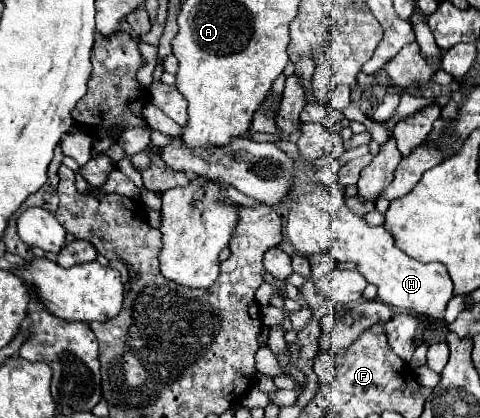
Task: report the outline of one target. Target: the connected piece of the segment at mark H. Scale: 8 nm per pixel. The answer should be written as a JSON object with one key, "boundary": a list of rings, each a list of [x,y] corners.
{"boundary":[[[339,183],[329,189],[323,185],[311,185],[311,189],[313,191],[297,197],[295,207],[289,209],[287,215],[285,231],[293,249],[305,257],[327,253],[335,261],[353,261],[367,283],[377,285],[379,299],[383,303],[441,321],[447,303],[453,297],[453,283],[447,275],[447,269],[441,263],[423,265],[411,259],[399,247],[395,247],[389,231],[383,227],[369,227],[347,207],[345,185]]]}

